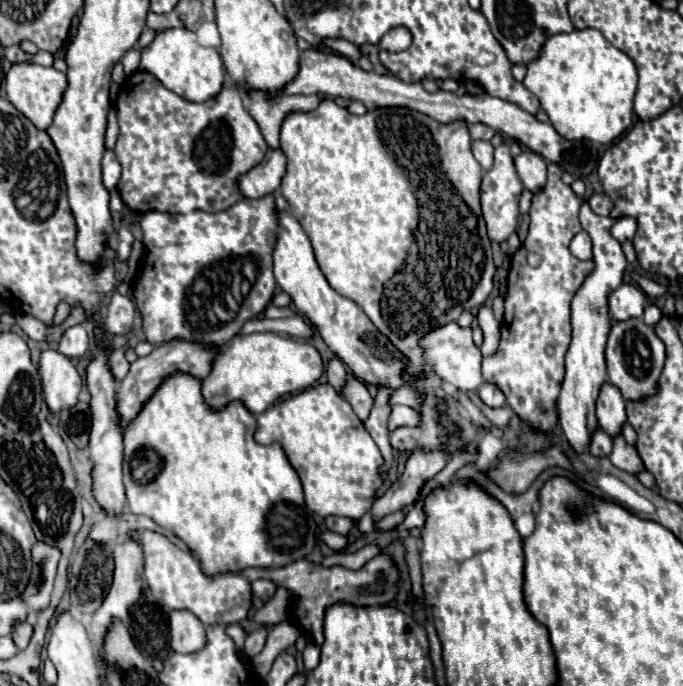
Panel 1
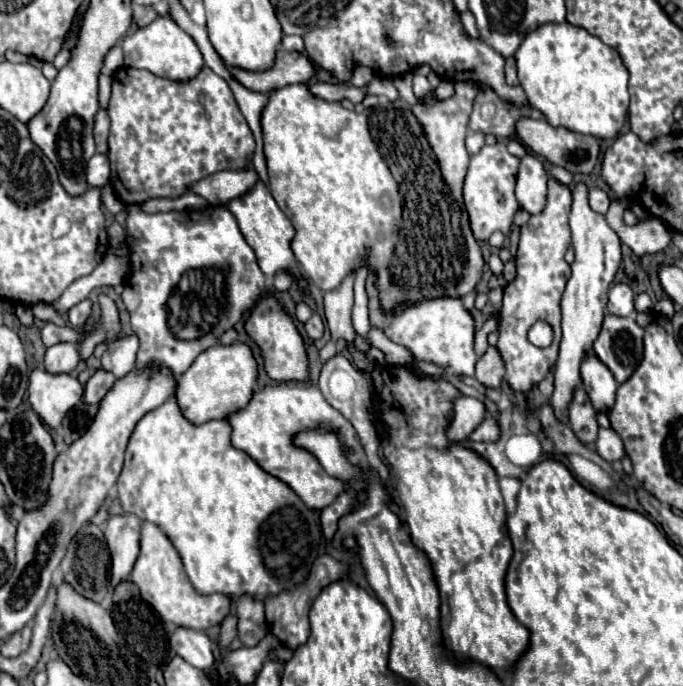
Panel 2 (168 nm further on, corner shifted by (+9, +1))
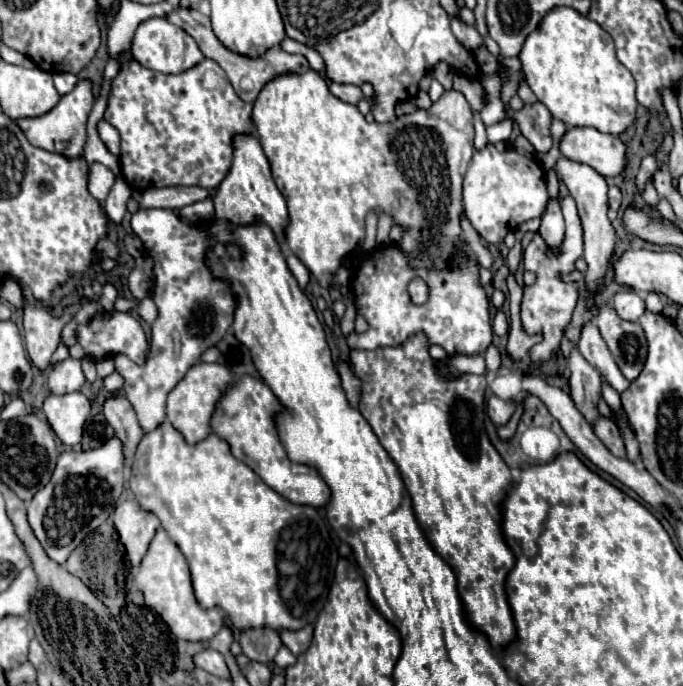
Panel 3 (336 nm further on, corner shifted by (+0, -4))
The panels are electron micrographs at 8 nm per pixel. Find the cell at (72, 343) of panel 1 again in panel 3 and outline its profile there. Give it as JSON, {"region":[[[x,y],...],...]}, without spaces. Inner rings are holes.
{"region":[[[68,357],[54,365],[52,373],[48,375],[48,385],[52,393],[70,393],[78,391],[84,385],[86,377],[82,373],[80,361],[74,357]]]}

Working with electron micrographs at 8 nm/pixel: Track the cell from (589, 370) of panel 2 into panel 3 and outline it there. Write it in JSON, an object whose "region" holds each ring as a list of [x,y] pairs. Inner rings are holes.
{"region":[[[592,323],[584,325],[578,349],[580,349],[582,357],[600,373],[600,377],[606,385],[614,387],[618,393],[628,389],[630,383],[624,381],[624,375],[620,373],[620,369],[616,369],[616,361],[612,361],[612,353],[604,345],[600,331]]]}

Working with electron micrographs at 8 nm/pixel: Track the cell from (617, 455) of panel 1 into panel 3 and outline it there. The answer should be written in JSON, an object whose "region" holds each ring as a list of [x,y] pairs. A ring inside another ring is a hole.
{"region":[[[600,417],[600,419],[594,423],[594,433],[598,435],[598,439],[606,445],[606,449],[608,449],[612,455],[616,455],[616,457],[620,457],[620,459],[626,457],[624,441],[622,441],[620,431],[618,431],[618,427],[616,427],[616,423],[614,423],[612,419]]]}

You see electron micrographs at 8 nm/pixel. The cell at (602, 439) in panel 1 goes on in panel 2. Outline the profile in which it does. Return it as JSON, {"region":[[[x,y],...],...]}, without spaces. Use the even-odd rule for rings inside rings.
{"region":[[[583,386],[575,388],[567,412],[569,412],[571,430],[575,432],[579,442],[581,444],[593,444],[597,440],[597,430],[599,430],[599,424],[595,418],[597,412],[595,412],[595,408],[593,408]]]}

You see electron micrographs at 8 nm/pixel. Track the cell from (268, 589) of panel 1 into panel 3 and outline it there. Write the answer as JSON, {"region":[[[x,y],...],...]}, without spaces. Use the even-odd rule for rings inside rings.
{"region":[[[270,627],[246,629],[240,633],[238,641],[242,645],[242,653],[254,661],[260,661],[260,663],[272,661],[276,651],[282,647],[278,631],[274,631]]]}

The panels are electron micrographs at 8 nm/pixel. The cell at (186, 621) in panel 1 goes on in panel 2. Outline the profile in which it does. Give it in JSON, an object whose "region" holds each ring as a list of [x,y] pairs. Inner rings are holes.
{"region":[[[177,628],[171,634],[171,648],[183,658],[187,660],[191,666],[199,668],[199,670],[209,670],[215,662],[213,658],[213,650],[211,650],[211,640],[199,632],[199,630],[191,630],[191,628]]]}

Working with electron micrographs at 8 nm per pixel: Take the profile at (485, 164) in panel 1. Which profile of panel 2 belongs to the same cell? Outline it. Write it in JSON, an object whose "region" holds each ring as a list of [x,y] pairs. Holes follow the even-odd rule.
{"region":[[[469,132],[465,144],[467,144],[469,154],[475,154],[475,152],[479,152],[481,146],[485,144],[485,134],[483,134],[483,132]]]}

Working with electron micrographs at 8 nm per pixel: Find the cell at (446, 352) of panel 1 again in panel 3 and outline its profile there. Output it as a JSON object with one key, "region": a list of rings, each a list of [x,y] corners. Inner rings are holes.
{"region":[[[464,243],[462,253],[454,259],[454,269],[450,271],[412,271],[408,267],[406,255],[394,245],[380,245],[364,263],[356,267],[350,287],[356,297],[358,311],[366,317],[370,329],[362,335],[350,333],[348,345],[352,349],[378,349],[378,347],[398,347],[406,339],[424,333],[428,345],[440,345],[450,357],[452,355],[484,355],[492,345],[492,327],[488,315],[488,295],[484,287],[478,285],[478,261]],[[422,277],[428,285],[428,301],[424,305],[414,305],[408,295],[408,283]]]}

